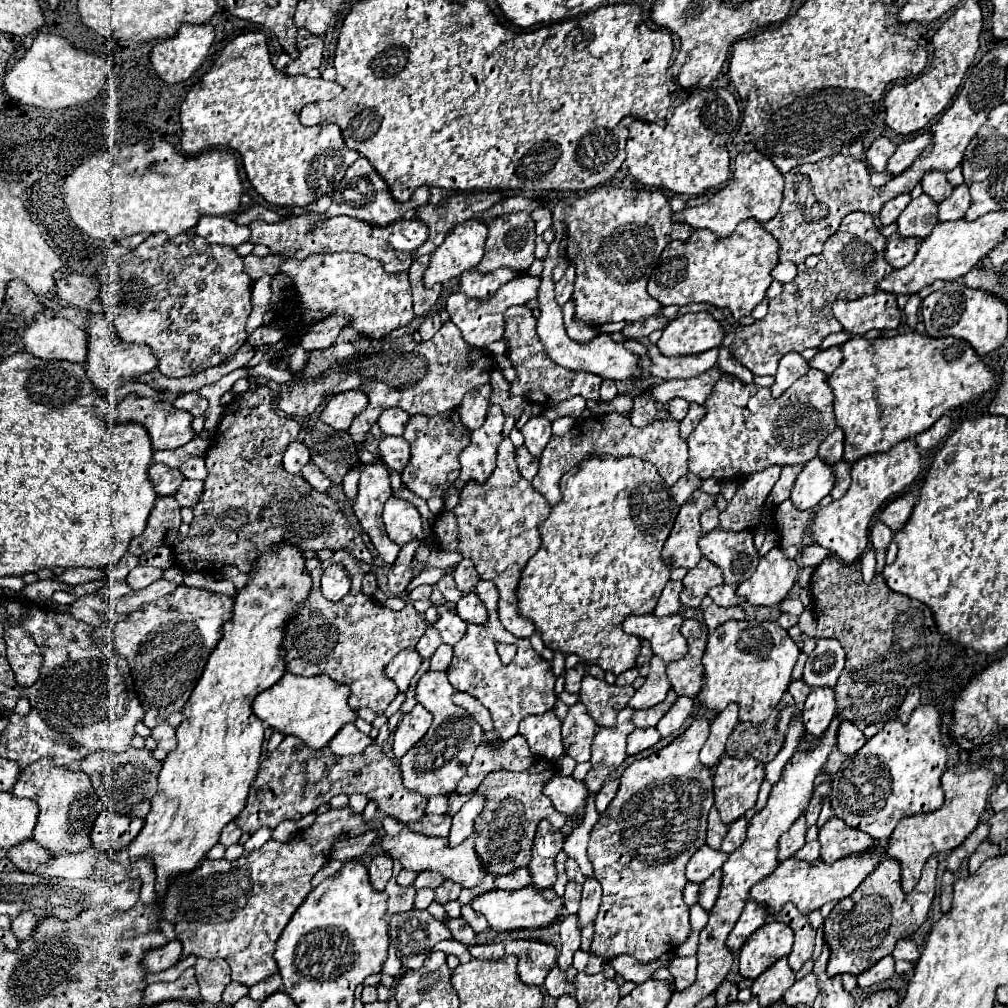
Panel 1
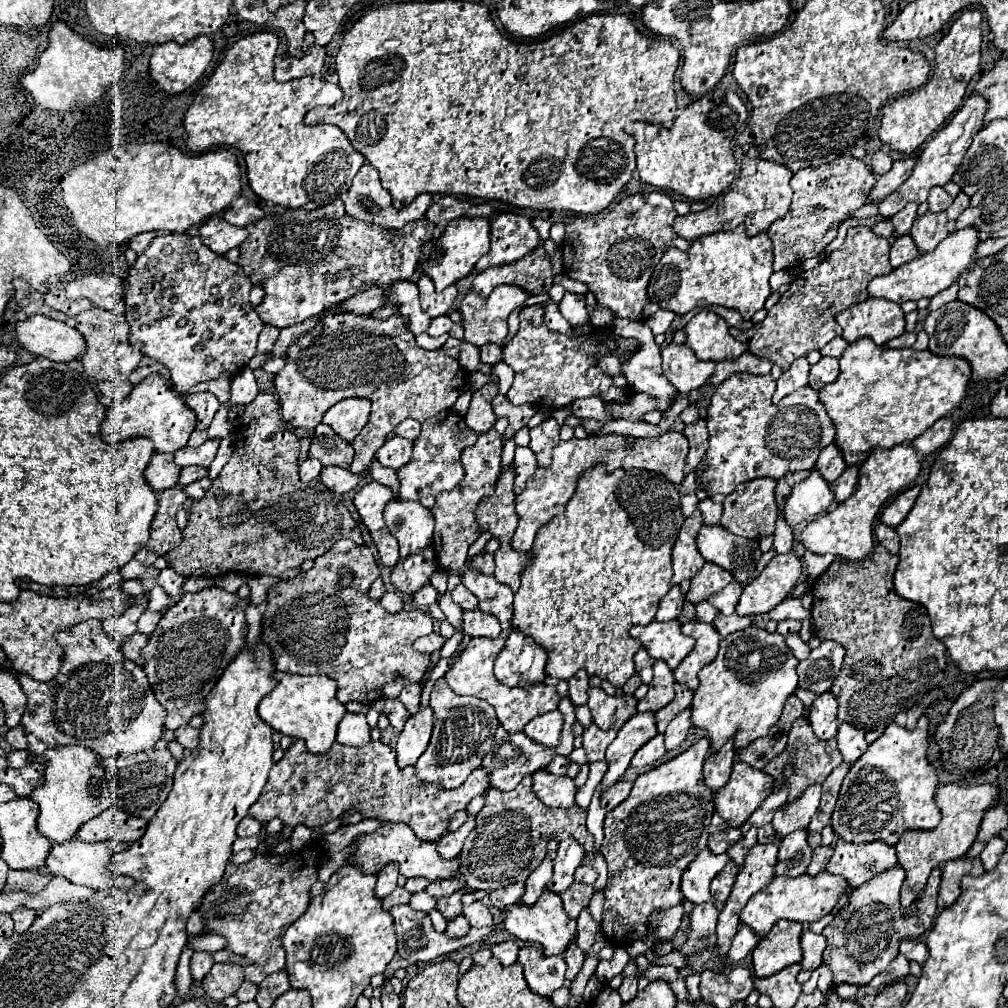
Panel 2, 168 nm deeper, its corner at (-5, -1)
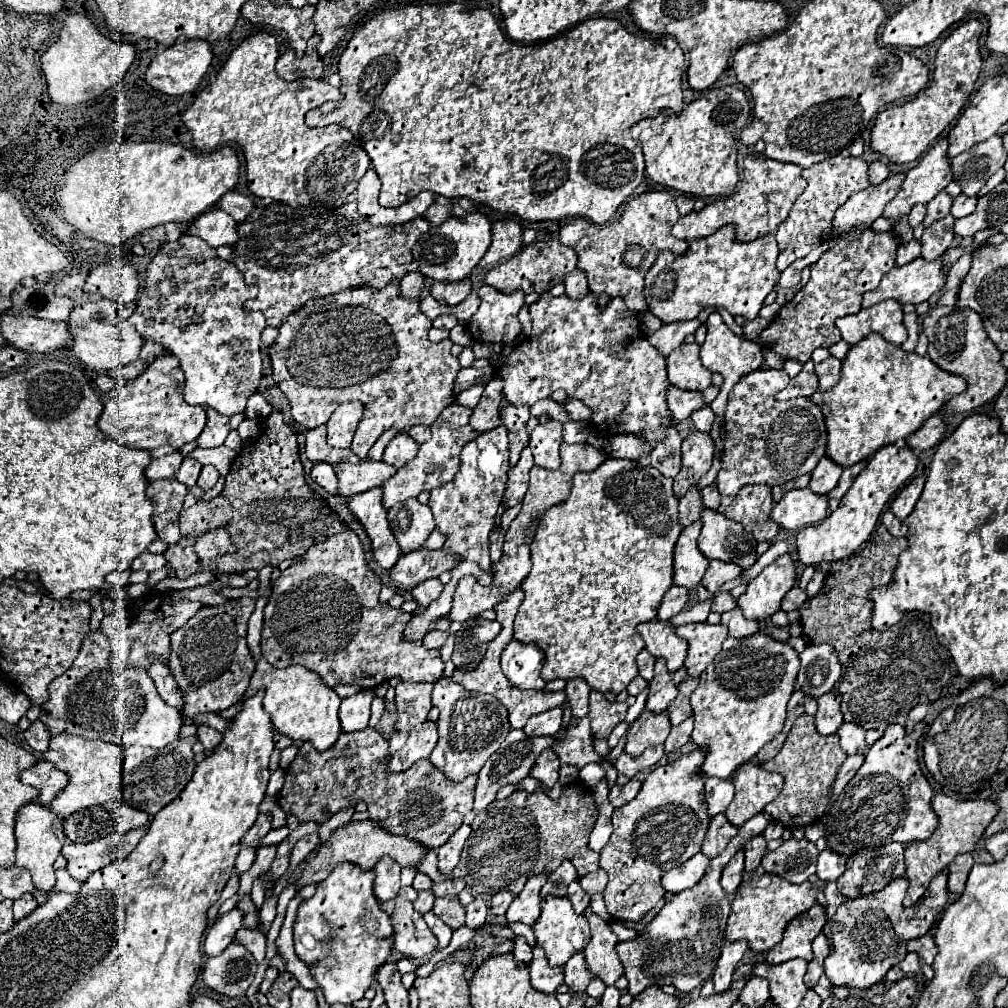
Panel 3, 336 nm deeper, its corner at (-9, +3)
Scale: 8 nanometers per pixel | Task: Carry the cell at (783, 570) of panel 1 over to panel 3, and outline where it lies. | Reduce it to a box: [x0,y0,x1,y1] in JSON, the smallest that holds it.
[738,555,794,619]

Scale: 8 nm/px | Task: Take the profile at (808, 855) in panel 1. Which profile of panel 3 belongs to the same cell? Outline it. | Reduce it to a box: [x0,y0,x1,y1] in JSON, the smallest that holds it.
[816,849,846,881]

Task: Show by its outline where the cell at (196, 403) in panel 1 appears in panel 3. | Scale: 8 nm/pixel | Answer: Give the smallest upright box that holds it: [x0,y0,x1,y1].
[196,409,230,449]

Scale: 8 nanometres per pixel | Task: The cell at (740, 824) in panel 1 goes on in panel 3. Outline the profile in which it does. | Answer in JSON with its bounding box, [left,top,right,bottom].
[744,835,766,871]

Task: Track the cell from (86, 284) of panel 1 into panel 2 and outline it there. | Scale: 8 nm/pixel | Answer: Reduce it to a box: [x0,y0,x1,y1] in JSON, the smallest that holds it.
[66,273,124,309]

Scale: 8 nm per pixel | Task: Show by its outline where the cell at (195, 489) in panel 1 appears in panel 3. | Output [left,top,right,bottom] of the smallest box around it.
[198,465,220,491]

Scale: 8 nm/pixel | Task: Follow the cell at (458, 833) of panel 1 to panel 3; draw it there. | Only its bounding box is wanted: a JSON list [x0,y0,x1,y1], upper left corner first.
[438,825,470,875]

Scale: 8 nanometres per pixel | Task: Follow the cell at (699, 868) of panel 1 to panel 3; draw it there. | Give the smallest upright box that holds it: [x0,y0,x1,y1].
[662,853,710,893]

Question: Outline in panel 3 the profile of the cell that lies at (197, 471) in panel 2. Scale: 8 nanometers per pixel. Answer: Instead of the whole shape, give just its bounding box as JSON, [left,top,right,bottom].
[176,457,202,489]

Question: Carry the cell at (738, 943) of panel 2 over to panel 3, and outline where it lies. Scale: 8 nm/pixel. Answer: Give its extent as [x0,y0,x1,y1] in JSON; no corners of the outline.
[712,941,748,991]

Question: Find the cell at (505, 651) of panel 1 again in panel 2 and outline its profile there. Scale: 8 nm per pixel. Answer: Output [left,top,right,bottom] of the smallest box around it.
[464,609,500,639]

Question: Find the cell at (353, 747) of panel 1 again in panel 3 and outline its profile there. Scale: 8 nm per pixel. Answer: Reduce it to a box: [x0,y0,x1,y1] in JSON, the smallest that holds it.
[340,689,374,733]

